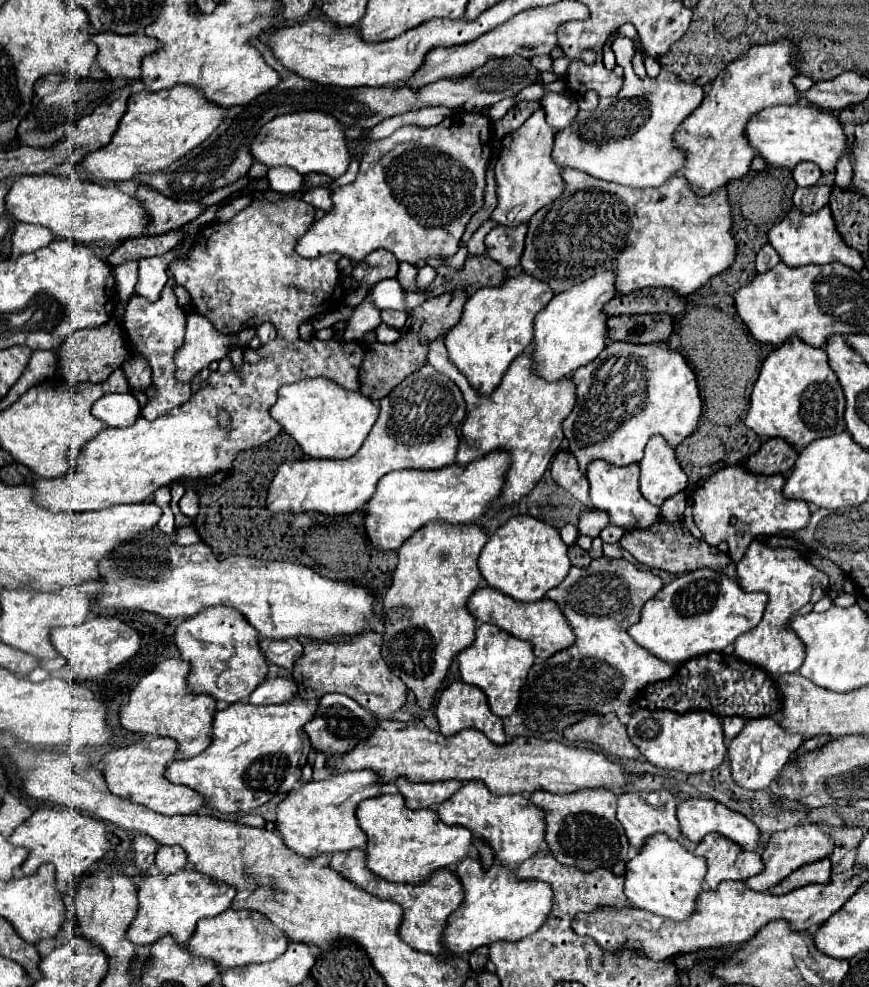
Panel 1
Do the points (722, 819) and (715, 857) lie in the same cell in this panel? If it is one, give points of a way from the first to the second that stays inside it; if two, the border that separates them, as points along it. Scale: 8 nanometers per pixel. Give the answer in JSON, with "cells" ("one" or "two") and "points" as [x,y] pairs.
{"cells":"two","points":[[697,845],[709,833],[716,833],[721,834],[724,838],[728,838],[729,841],[735,842],[741,849],[747,851],[760,850]]}

